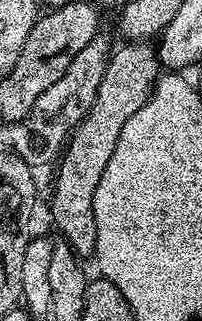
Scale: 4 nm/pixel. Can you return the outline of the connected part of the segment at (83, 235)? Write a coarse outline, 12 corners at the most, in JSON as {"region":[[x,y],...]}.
{"region":[[147,40],[112,53],[91,113],[58,163],[51,214],[94,255],[91,209],[125,120],[151,99]]}

